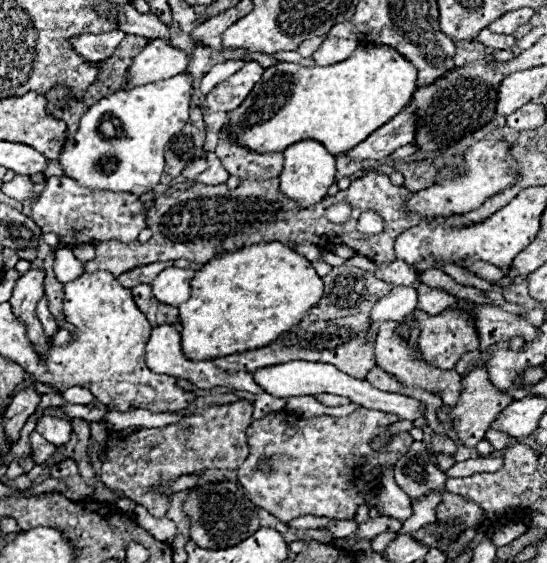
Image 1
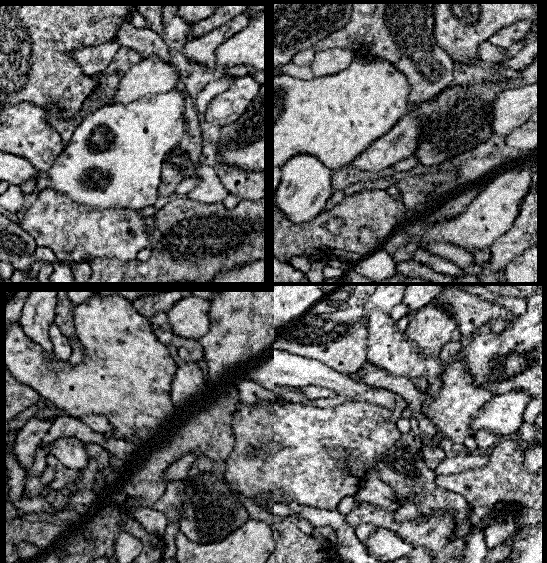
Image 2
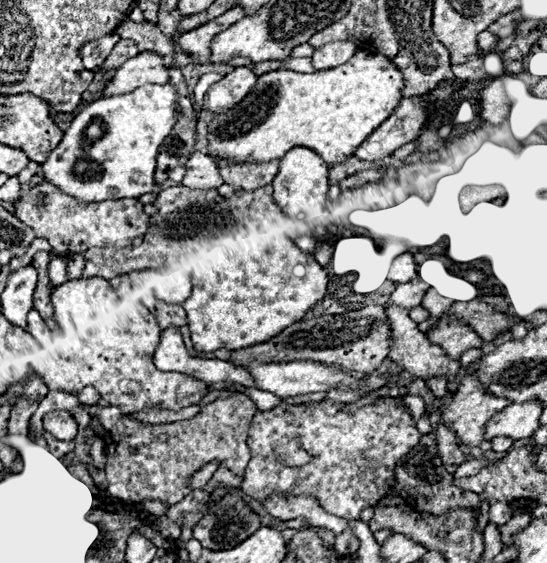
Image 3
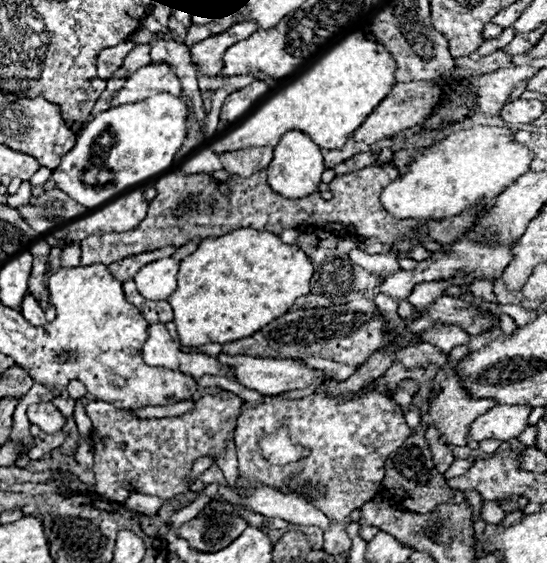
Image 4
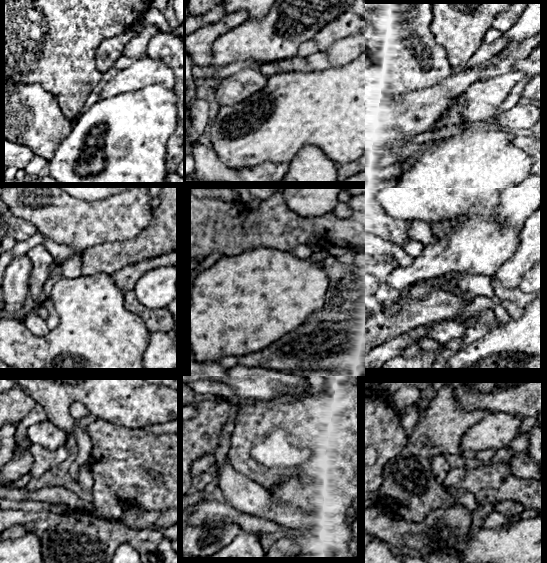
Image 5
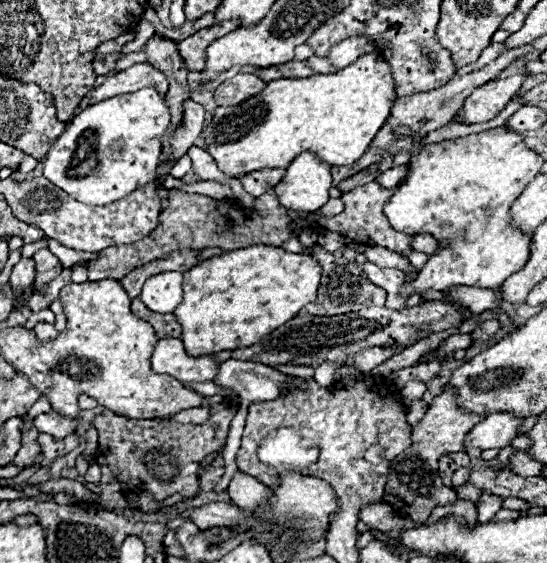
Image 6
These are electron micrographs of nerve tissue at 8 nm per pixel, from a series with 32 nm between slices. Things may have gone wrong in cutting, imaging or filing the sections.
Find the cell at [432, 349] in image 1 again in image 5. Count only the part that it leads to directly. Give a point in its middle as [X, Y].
[442, 332]

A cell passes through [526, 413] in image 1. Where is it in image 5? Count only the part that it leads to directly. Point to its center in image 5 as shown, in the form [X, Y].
[497, 430]

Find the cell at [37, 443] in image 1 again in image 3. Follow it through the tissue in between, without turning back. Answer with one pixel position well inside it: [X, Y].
[57, 449]

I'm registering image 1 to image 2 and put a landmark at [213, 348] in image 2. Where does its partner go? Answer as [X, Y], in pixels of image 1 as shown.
[190, 314]

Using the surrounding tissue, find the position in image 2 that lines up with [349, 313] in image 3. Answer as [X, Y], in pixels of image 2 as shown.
[332, 312]

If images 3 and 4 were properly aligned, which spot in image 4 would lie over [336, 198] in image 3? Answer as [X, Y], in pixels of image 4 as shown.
[331, 179]

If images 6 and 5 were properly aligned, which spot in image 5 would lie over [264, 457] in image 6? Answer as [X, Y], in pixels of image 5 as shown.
[256, 455]

